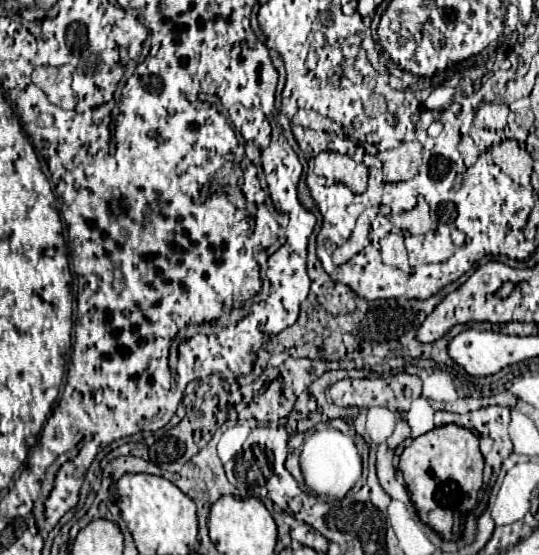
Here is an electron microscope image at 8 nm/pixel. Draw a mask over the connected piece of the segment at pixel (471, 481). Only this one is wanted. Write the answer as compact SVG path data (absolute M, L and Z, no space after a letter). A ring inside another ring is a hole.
M443 425L413 439L399 457L399 471L407 481L421 521L433 527L443 539L455 539L461 519L477 503L477 493L483 487L483 465L479 437L459 425Z

